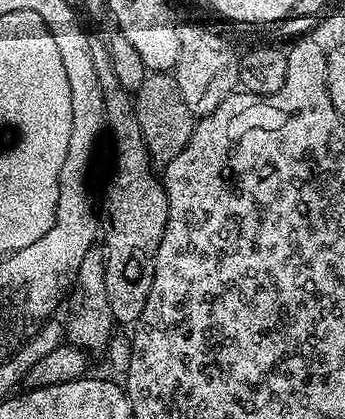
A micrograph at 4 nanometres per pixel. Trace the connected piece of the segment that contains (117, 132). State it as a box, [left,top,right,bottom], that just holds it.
[90,36,168,324]

